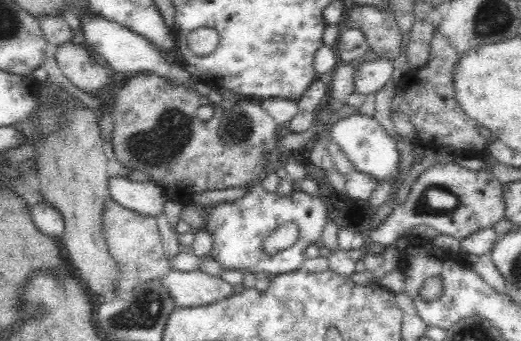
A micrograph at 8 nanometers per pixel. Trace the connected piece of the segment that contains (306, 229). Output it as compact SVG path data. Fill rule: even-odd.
M259 180L248 186L248 191L236 199L236 201L222 201L220 203L204 207L205 223L203 230L207 231L213 239L210 255L224 269L234 269L240 271L250 271L258 273L265 271L272 276L277 276L286 272L293 272L301 269L306 256L304 250L308 245L319 243L322 230L327 222L326 204L320 196L310 197L303 189L293 191L290 195L278 195L275 191L265 191ZM295 222L298 224L299 238L288 249L280 249L276 253L266 253L263 249L264 240L280 225Z

